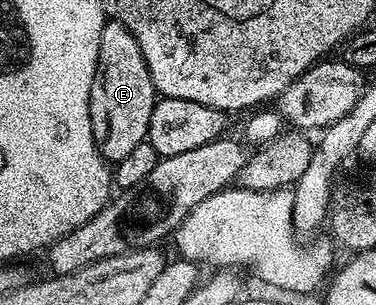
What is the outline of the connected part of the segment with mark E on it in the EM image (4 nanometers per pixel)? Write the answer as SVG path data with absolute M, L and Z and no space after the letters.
M107 20L99 39L99 63L92 77L90 95L92 134L105 160L121 161L138 143L147 140L157 100L158 94L137 39L121 21Z

